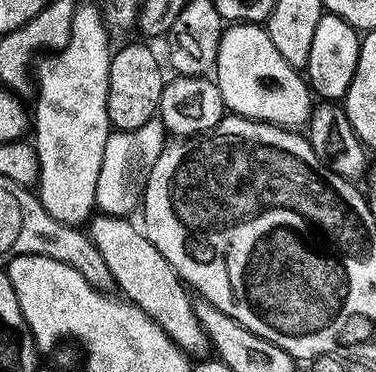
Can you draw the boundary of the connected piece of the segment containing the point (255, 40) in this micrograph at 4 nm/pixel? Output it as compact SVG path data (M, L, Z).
M236 22L227 25L220 36L218 59L212 71L218 83L218 91L222 97L223 107L231 115L240 118L255 118L258 122L270 122L273 126L302 128L312 117L312 91L307 79L276 49L272 44L272 36L268 36L265 25L253 22Z

